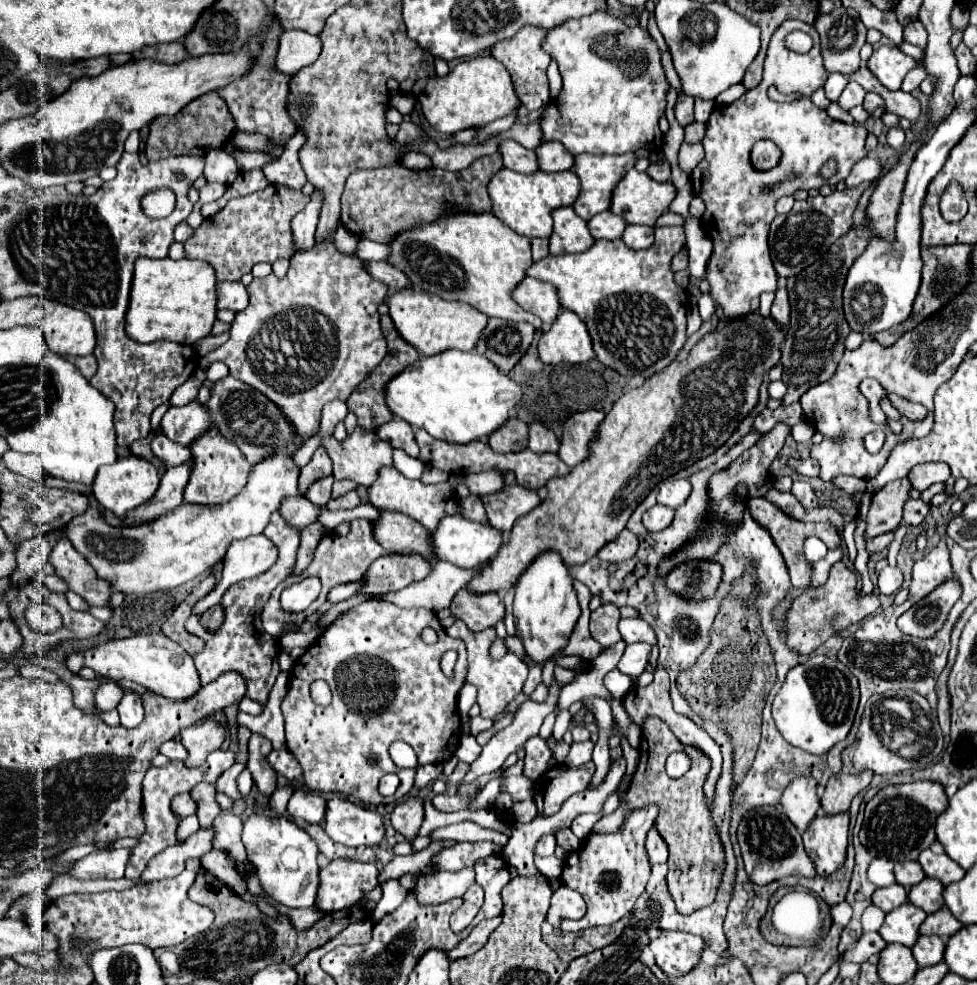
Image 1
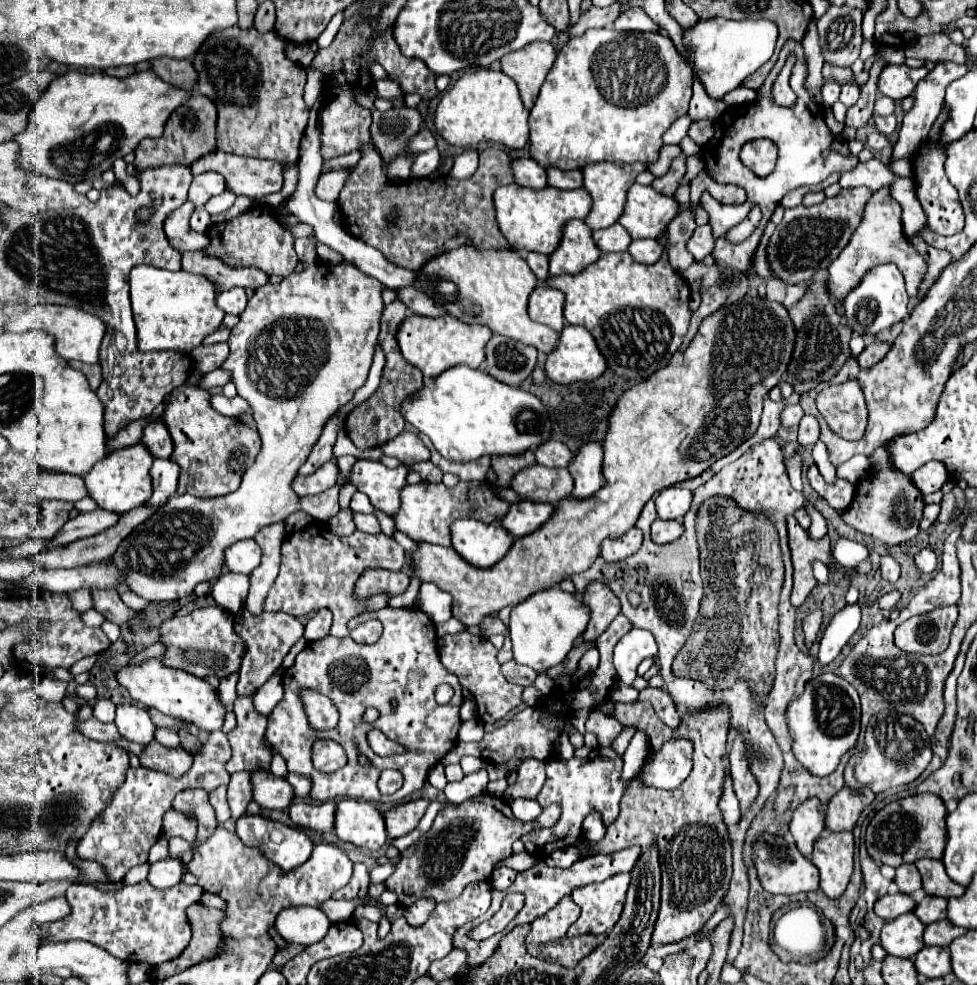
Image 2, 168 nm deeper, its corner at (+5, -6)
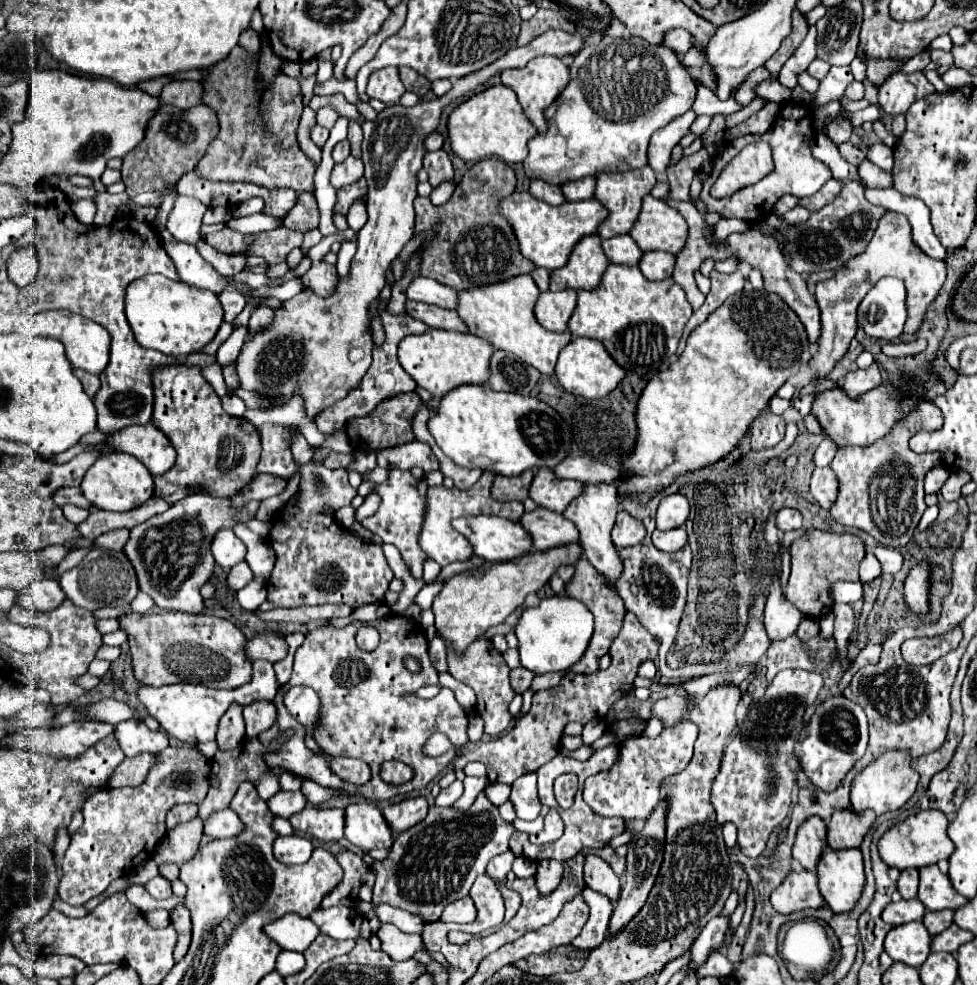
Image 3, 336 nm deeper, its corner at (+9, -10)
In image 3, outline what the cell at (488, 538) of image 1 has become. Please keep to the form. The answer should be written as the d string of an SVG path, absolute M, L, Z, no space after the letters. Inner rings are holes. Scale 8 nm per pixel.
M472 516L452 522L472 546L474 556L488 562L514 560L532 550L528 532L518 524L500 516Z

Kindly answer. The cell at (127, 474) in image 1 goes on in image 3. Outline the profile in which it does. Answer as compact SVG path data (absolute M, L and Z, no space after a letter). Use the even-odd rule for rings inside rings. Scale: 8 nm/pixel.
M114 452L108 456L100 456L88 468L82 480L82 492L90 500L90 504L100 510L124 512L140 506L140 502L146 502L148 496L154 494L154 478L150 470L142 462L138 462L134 456L124 452Z

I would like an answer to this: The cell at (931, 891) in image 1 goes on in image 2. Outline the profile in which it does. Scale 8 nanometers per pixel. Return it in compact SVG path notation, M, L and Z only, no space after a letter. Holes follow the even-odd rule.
M926 896L918 906L916 906L916 916L924 922L924 924L932 924L938 920L946 918L946 908L948 908L948 900L946 898L936 898L936 896Z

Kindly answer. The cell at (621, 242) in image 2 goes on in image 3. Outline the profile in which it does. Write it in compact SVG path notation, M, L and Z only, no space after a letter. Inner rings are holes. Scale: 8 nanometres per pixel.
M618 234L608 240L602 240L602 248L610 262L626 264L626 266L636 266L642 254L642 250L636 246L636 242L628 234Z

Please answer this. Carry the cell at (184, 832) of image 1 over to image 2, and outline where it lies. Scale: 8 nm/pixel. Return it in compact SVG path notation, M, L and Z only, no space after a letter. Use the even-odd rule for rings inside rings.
M160 838L152 848L150 848L150 858L148 858L148 862L152 864L152 862L156 862L156 860L160 860L160 858L166 858L168 856L168 840L166 838Z

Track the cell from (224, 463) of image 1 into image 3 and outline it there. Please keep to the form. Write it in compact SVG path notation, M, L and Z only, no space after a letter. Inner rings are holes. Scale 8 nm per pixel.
M184 364L154 370L154 378L152 378L152 382L154 382L152 422L158 430L162 430L168 436L168 440L176 448L178 456L176 456L176 462L170 470L170 478L174 480L174 484L178 484L184 490L190 490L192 494L194 494L194 490L202 490L208 496L232 496L256 472L256 466L258 466L260 456L262 456L260 434L254 426L250 430L250 424L246 424L246 420L226 414L222 410L220 398L216 396L212 386L208 386L208 380L204 380L204 376L200 376L200 374L202 372L198 366L190 368Z

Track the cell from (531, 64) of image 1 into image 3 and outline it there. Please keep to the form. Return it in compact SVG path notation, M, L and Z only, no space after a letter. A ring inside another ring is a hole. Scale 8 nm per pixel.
M538 56L538 58L532 58L532 62L528 62L524 68L510 68L510 70L500 72L500 76L502 76L502 82L516 92L528 120L538 128L538 132L544 132L546 122L544 122L544 116L542 116L542 110L568 84L568 78L570 78L568 66L556 56Z

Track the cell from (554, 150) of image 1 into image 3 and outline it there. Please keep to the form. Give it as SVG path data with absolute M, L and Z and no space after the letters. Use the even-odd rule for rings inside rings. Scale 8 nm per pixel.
M580 178L562 184L562 194L566 200L586 200L594 196L594 178Z

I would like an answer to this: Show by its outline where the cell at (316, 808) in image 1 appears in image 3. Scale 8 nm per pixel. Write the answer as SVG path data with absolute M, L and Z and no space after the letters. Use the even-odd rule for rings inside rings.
M308 804L302 812L292 814L288 820L298 834L312 836L324 842L336 842L344 836L342 808L316 808Z

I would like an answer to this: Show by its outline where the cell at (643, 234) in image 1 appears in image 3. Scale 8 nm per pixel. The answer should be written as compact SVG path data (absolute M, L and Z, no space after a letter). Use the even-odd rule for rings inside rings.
M656 250L644 252L638 262L638 268L648 280L664 280L672 276L672 266L674 266L674 254L656 252Z

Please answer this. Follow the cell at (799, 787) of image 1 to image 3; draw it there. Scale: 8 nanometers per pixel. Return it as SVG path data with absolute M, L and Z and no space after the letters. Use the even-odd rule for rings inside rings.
M820 816L808 818L800 824L792 846L792 856L806 870L816 870L816 862L826 844L826 824Z

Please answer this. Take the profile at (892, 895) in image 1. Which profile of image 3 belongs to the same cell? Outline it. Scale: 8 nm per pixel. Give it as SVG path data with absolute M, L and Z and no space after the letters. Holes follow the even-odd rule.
M914 898L914 900L900 900L900 902L890 902L884 912L882 912L882 920L890 926L900 926L912 920L922 920L922 914L926 912L924 904Z

